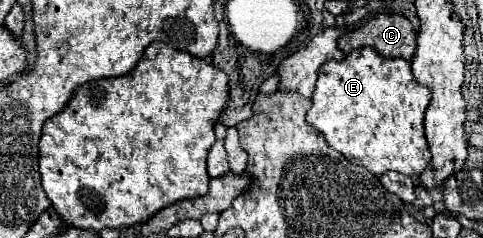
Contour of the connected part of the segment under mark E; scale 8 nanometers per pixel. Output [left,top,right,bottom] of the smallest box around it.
[308,46,432,176]

